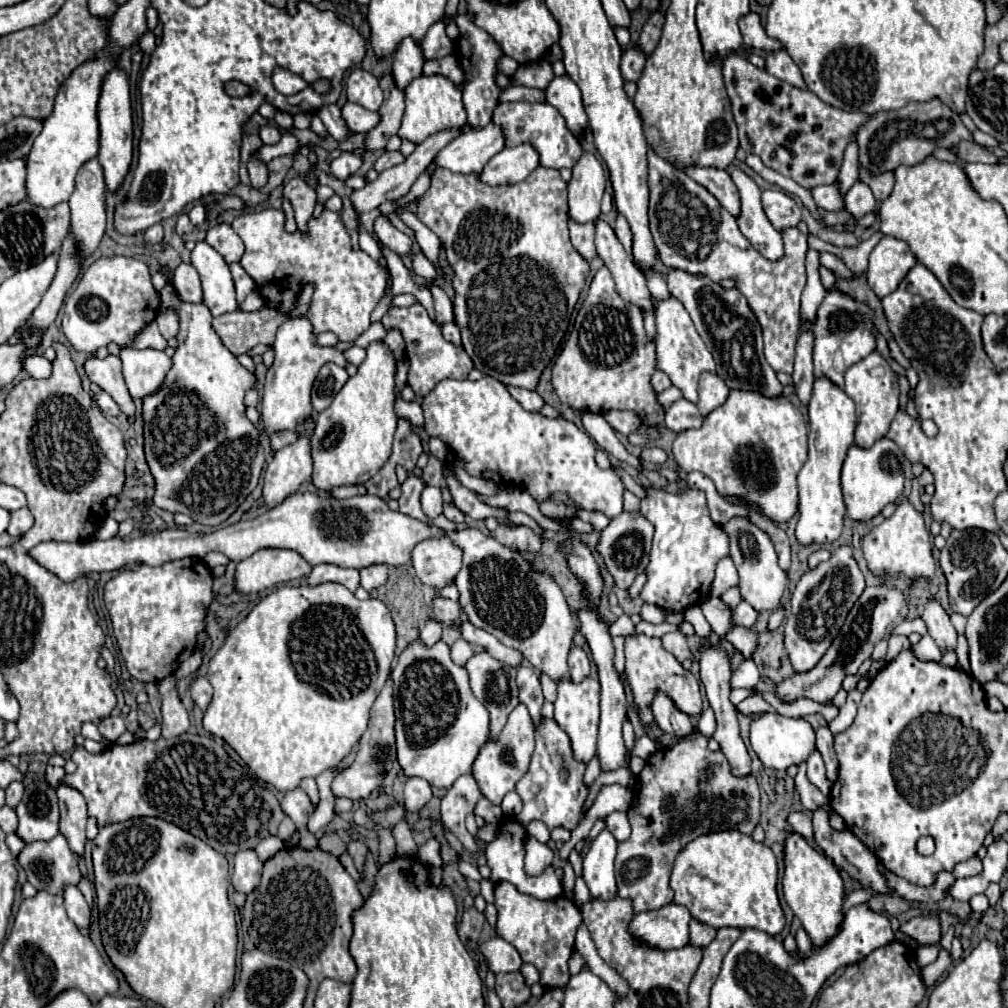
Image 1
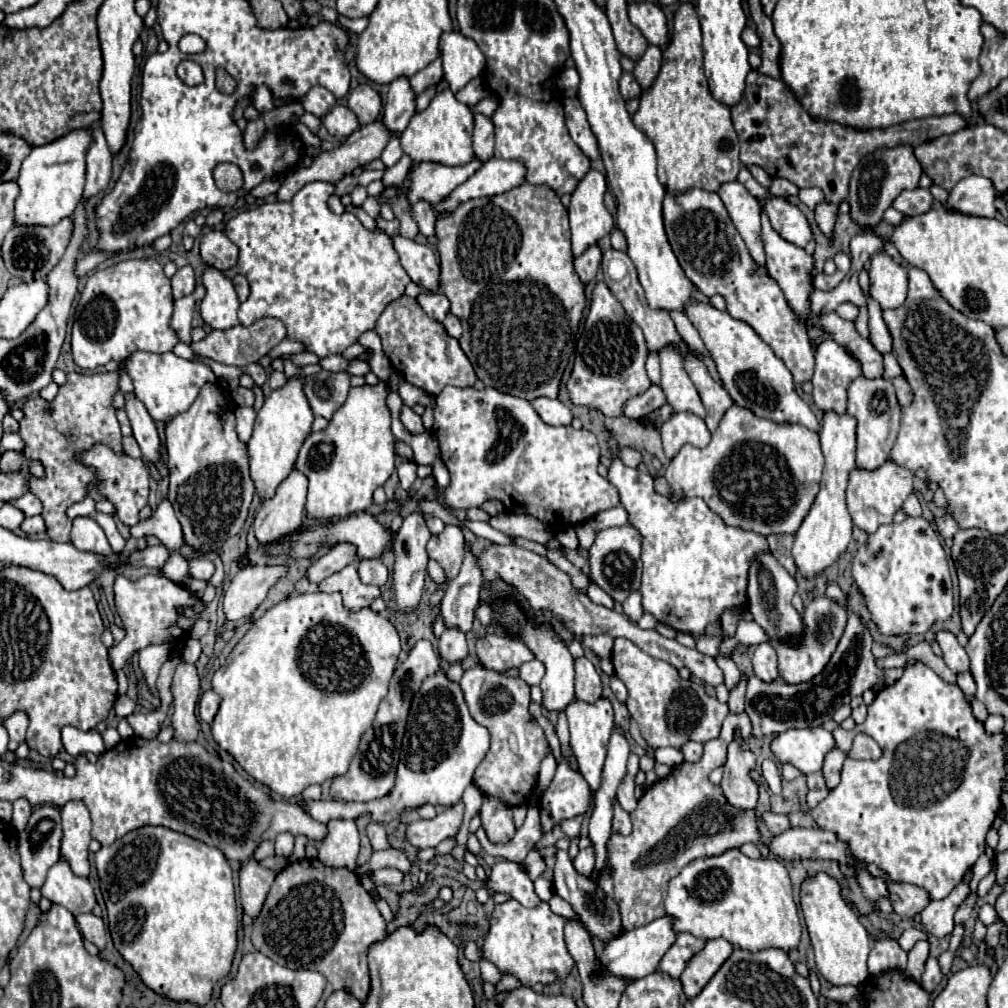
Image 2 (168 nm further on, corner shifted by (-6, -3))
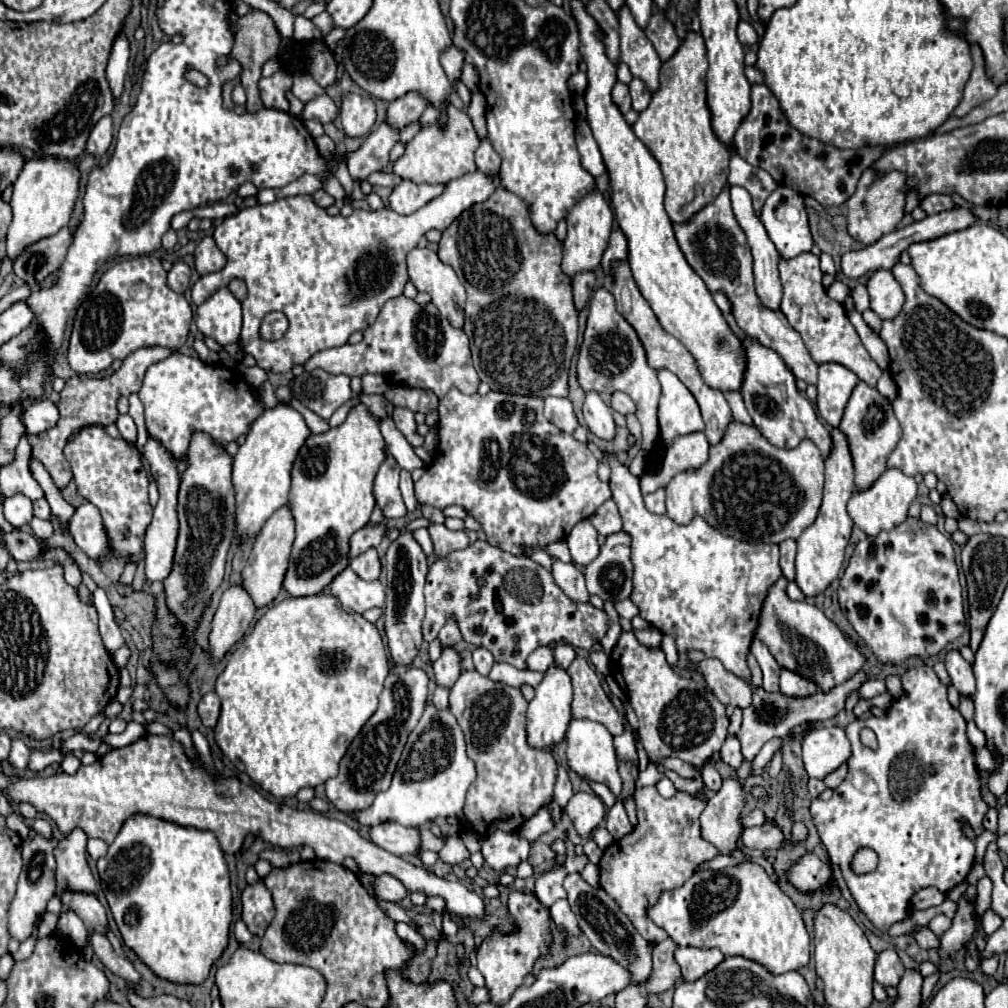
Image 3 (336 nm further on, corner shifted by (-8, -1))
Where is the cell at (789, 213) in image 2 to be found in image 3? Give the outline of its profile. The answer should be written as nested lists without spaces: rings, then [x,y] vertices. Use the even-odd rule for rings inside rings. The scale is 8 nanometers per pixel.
[[[778,186],[762,208],[762,224],[774,242],[780,258],[794,258],[810,252],[812,236],[808,228],[802,196],[786,186]]]

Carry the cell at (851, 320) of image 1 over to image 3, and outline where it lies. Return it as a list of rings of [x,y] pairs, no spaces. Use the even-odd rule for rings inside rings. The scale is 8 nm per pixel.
[[[822,364],[818,370],[818,414],[830,424],[838,426],[846,408],[846,402],[858,384],[858,376],[842,364]]]

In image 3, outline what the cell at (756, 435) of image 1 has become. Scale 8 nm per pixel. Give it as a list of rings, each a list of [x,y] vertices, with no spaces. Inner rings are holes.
[[[732,422],[720,444],[710,446],[710,458],[698,470],[676,474],[666,486],[666,510],[676,524],[686,524],[694,516],[706,518],[720,534],[736,538],[740,542],[762,542],[780,544],[782,540],[796,540],[818,516],[822,504],[822,484],[824,484],[824,458],[812,440],[802,440],[800,446],[792,450],[782,450],[772,446],[756,426],[746,426]]]

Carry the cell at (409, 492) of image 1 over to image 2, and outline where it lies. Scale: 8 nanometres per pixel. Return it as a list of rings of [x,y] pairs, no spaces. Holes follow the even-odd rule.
[[[412,512],[410,516],[404,518],[402,528],[398,530],[396,538],[394,538],[394,556],[396,556],[396,564],[394,564],[394,594],[396,594],[396,604],[400,606],[400,610],[412,610],[418,606],[420,596],[422,596],[422,588],[424,588],[424,578],[426,578],[426,564],[428,564],[428,554],[426,554],[426,544],[430,540],[430,530],[426,526],[426,518],[418,512]]]

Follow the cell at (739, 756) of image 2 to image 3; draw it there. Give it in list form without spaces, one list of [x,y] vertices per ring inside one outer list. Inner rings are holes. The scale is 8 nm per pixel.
[[[724,780],[722,790],[708,800],[700,814],[700,832],[706,842],[716,846],[718,854],[732,856],[742,826],[738,822],[744,808],[744,790],[738,780]]]

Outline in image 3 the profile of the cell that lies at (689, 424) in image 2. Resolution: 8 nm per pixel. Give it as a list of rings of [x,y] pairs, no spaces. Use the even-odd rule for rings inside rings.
[[[692,432],[686,436],[680,436],[674,440],[674,444],[666,450],[664,456],[664,464],[662,470],[656,474],[656,478],[644,478],[644,474],[640,476],[640,490],[642,494],[650,494],[660,486],[666,486],[670,482],[670,478],[674,478],[674,474],[678,472],[686,472],[686,470],[696,470],[698,466],[702,466],[708,458],[708,440],[704,436],[704,432]]]

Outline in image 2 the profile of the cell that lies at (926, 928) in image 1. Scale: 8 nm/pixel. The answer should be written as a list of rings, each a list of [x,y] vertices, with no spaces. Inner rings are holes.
[[[920,940],[910,952],[908,952],[908,966],[906,966],[906,974],[910,978],[914,978],[916,982],[920,982],[920,974],[924,972],[924,964],[928,960],[930,954],[930,942],[928,940]]]

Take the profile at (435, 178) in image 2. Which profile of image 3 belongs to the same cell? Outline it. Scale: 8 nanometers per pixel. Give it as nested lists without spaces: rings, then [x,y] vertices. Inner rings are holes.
[[[404,180],[388,196],[388,208],[394,210],[396,214],[406,216],[428,204],[432,198],[440,196],[442,190],[442,184],[414,184]]]

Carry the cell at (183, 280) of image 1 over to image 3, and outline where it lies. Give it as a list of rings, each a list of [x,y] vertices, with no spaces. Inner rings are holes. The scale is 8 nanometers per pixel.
[[[174,262],[174,266],[168,272],[168,286],[174,292],[184,292],[190,286],[190,268],[184,262]]]

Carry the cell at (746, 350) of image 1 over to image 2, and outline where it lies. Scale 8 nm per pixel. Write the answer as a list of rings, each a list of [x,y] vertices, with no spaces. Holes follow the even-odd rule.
[[[700,300],[688,302],[684,312],[698,330],[712,360],[718,362],[720,380],[736,404],[774,422],[798,422],[810,430],[818,430],[820,424],[816,416],[794,390],[792,374],[750,324],[744,324],[742,320],[728,316],[726,310],[716,310],[712,304]]]

